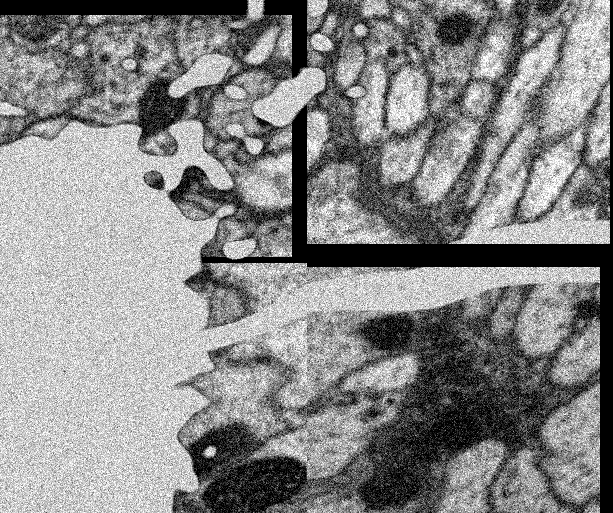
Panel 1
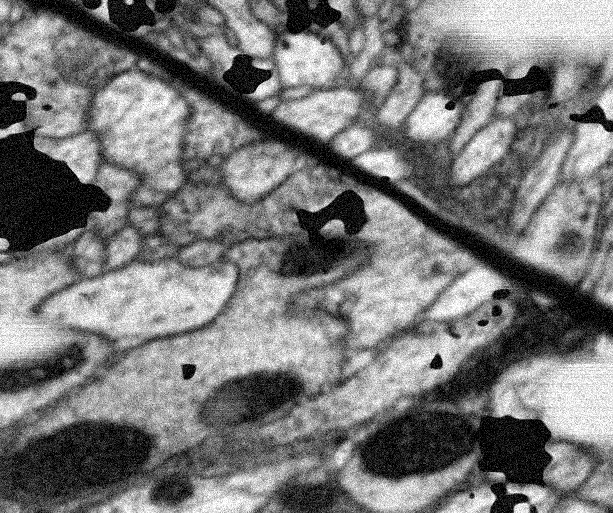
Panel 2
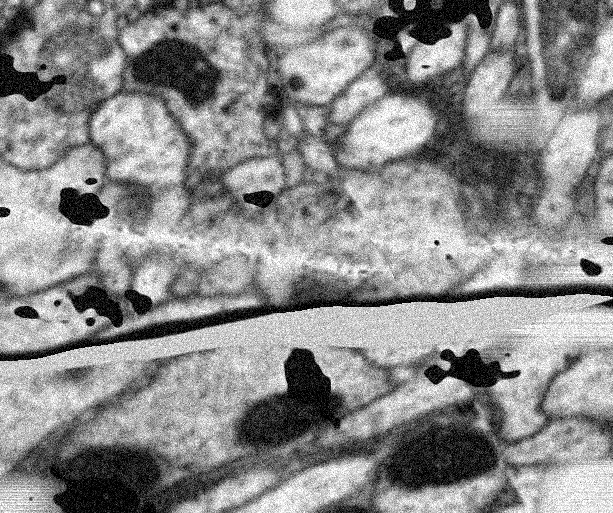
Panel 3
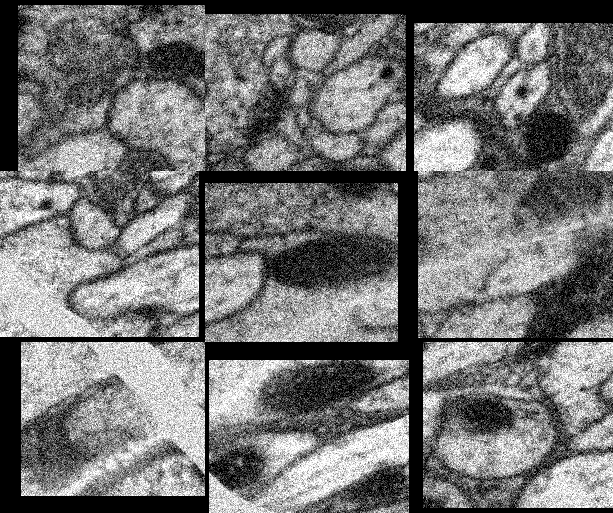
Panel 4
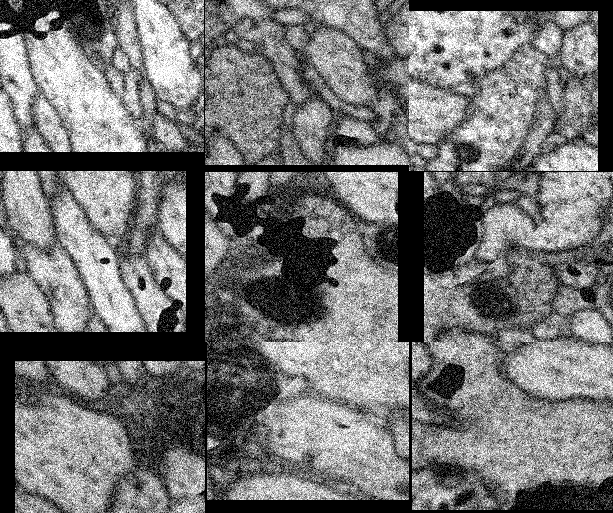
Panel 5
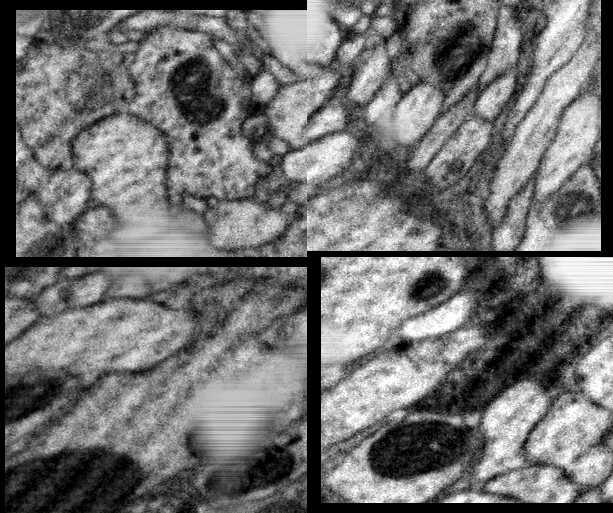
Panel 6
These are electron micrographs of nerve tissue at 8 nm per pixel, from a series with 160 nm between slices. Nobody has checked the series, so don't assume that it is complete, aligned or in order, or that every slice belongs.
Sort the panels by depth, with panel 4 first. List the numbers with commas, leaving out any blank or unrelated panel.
4, 3, 2, 6, 1, 5

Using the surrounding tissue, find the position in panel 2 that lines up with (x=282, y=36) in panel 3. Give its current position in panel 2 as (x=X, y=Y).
(x=290, y=89)

